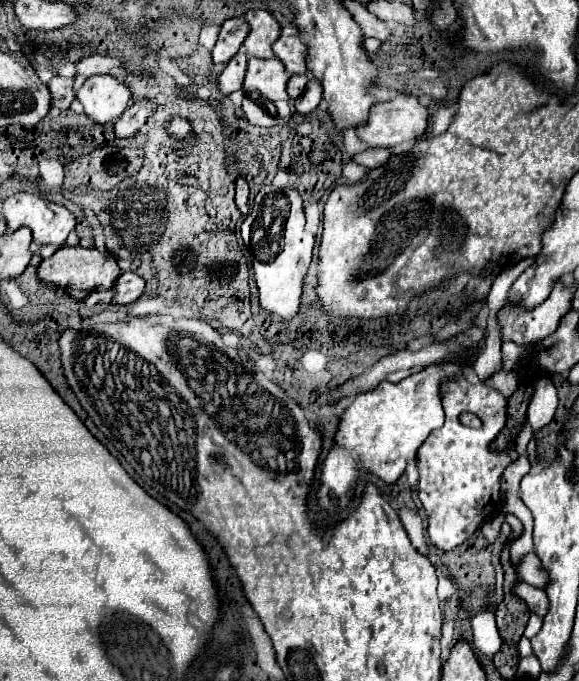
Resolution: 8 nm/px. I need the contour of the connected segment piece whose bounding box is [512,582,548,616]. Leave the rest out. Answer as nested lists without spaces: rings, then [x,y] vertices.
[[[518,582],[518,584],[514,584],[512,592],[528,604],[530,612],[534,612],[538,616],[544,616],[546,614],[548,598],[546,598],[546,592],[544,590],[538,590],[538,588],[534,588],[534,586],[526,584],[526,582]]]

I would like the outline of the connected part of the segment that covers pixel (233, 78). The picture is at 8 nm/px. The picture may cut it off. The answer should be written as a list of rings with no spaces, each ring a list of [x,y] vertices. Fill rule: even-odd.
[[[240,48],[240,52],[226,64],[224,72],[218,76],[218,88],[224,96],[228,96],[228,94],[242,88],[244,74],[246,74],[246,62],[248,62],[246,50]]]

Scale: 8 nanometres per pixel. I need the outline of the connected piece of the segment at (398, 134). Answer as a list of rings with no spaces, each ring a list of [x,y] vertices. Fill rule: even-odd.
[[[400,92],[396,98],[388,100],[388,102],[376,102],[370,108],[370,116],[366,120],[366,124],[358,124],[358,138],[362,142],[366,142],[370,148],[364,152],[358,152],[352,156],[352,162],[364,166],[364,168],[376,168],[380,164],[384,164],[390,156],[390,152],[386,150],[386,146],[396,146],[402,142],[408,142],[412,138],[420,138],[424,134],[428,126],[428,110],[418,102],[418,98],[414,94],[406,94]],[[376,146],[376,148],[374,148]]]

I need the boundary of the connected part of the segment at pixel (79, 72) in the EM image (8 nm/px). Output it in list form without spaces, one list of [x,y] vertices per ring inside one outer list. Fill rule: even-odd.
[[[88,56],[78,60],[76,64],[76,76],[88,80],[90,76],[96,74],[110,74],[110,76],[126,76],[126,64],[122,60],[116,58],[108,58],[108,56]]]

